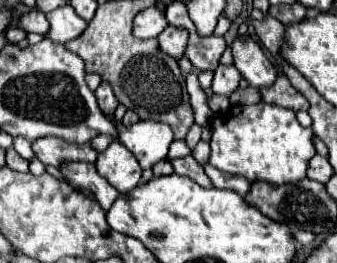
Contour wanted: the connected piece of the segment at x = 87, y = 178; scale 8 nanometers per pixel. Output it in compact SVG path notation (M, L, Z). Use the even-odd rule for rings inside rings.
M67 161L59 167L63 179L67 181L67 185L71 185L73 189L81 191L87 189L95 195L97 203L107 211L111 207L111 203L117 199L119 191L115 187L111 187L95 169L95 163L83 163L83 161Z

